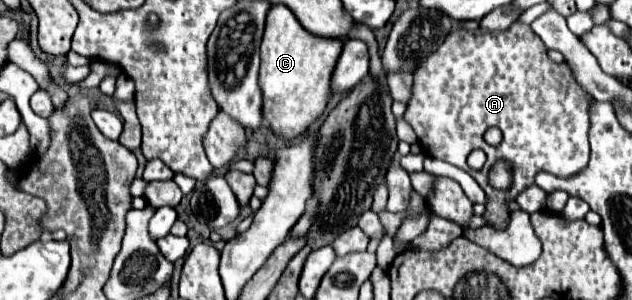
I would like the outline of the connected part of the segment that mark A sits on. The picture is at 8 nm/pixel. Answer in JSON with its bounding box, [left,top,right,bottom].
[405,22,591,228]

